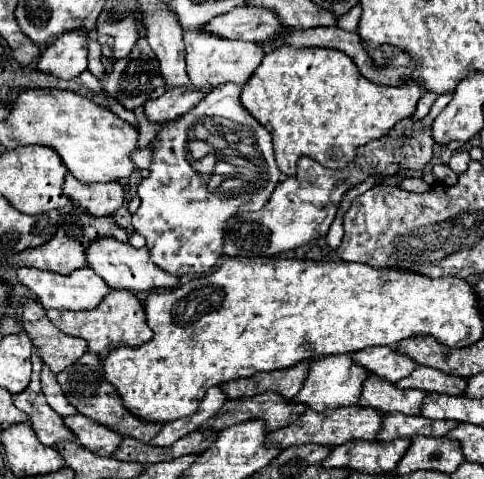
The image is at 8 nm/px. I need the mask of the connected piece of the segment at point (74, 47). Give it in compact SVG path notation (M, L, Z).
M85 30L61 34L57 42L47 46L39 56L37 70L63 80L77 78L87 70L87 36Z

